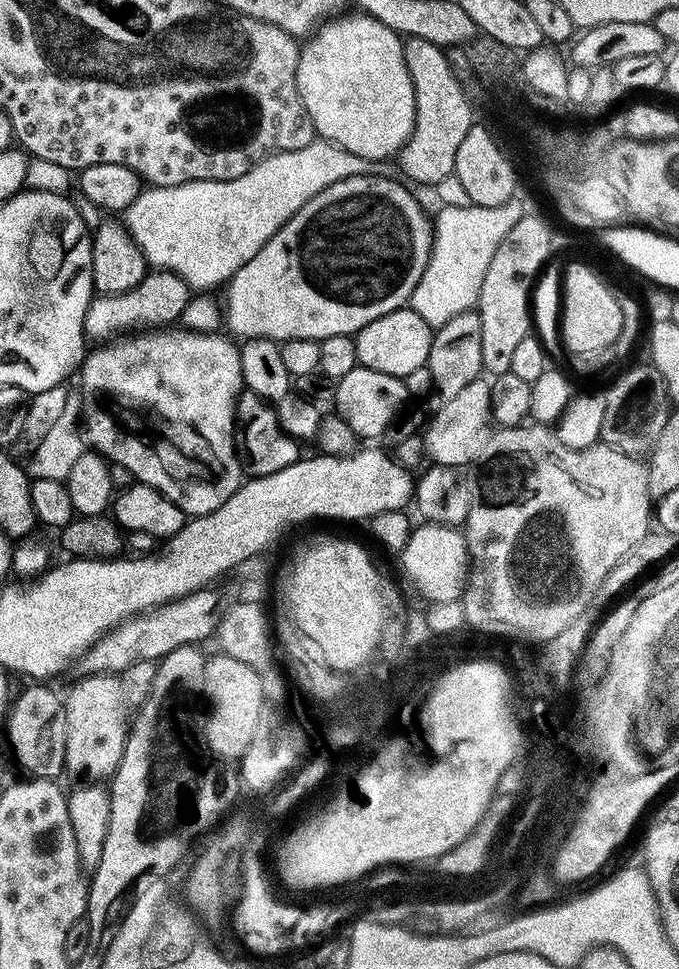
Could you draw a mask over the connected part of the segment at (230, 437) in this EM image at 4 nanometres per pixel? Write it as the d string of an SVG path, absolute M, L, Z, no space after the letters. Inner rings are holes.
M165 326L159 330L144 330L139 334L124 334L111 342L101 343L87 353L83 364L79 365L80 376L79 395L82 397L82 420L86 425L86 440L92 444L97 453L113 465L125 468L139 483L158 490L170 502L174 502L184 511L185 517L195 518L205 516L218 510L234 493L240 489L242 475L242 456L238 451L238 425L236 422L236 401L240 393L245 391L242 378L242 362L240 349L235 339L229 338L220 332L189 332L183 326Z

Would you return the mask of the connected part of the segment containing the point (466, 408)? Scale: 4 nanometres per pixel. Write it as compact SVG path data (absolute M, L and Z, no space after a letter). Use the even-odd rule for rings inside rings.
M487 379L470 382L470 386L466 386L457 397L445 401L440 406L441 409L433 420L431 417L426 428L426 439L428 453L437 465L460 470L463 469L463 464L476 464L479 460L481 463L492 455L497 443L498 428L492 419L491 389L492 385Z

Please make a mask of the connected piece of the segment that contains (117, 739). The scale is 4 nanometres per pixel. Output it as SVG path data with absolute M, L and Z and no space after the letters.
M116 674L90 676L81 681L81 684L73 686L68 701L65 699L62 704L66 718L65 769L69 773L72 771L80 776L89 776L92 780L115 777L130 729L125 681Z

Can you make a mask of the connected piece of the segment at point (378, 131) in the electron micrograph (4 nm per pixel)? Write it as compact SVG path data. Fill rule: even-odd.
M348 15L321 23L303 41L296 57L298 94L319 139L336 144L342 150L350 150L350 154L356 154L358 158L373 162L388 160L391 156L393 159L410 138L416 121L414 86L404 57L404 40L394 29L388 29L370 15Z

